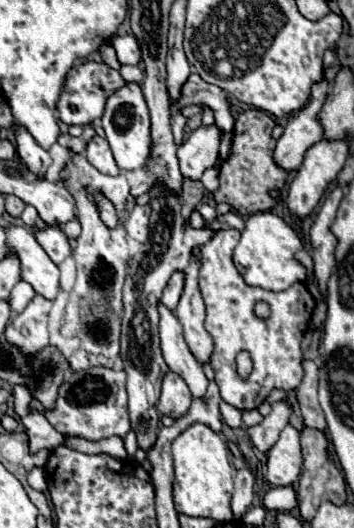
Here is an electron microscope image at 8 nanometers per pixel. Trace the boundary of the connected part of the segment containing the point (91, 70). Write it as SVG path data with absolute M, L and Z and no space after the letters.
M83 61L79 65L75 65L69 73L67 73L67 83L65 89L59 97L57 109L59 109L59 119L67 125L89 125L95 119L101 119L103 109L105 109L105 101L125 85L125 79L121 77L119 71L111 69L105 63L95 63L95 61Z

